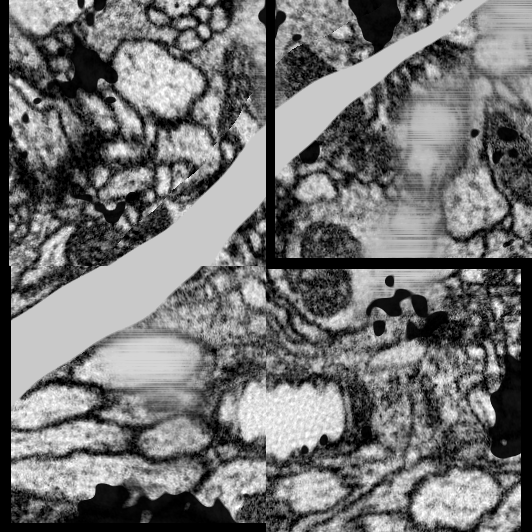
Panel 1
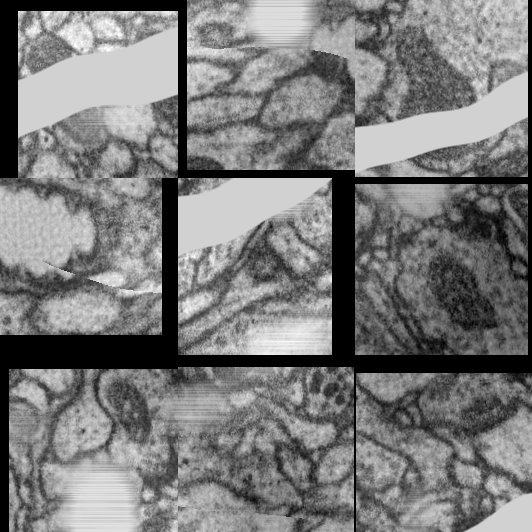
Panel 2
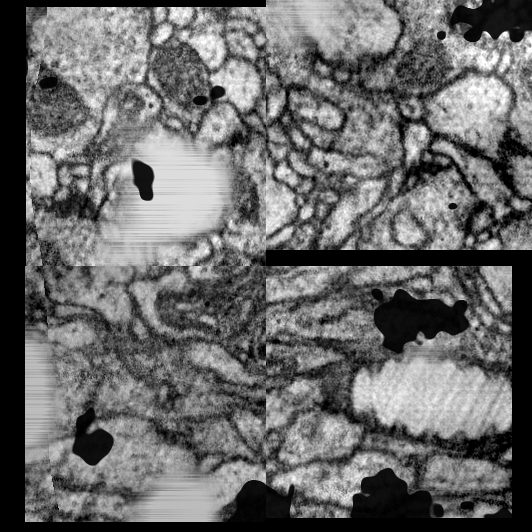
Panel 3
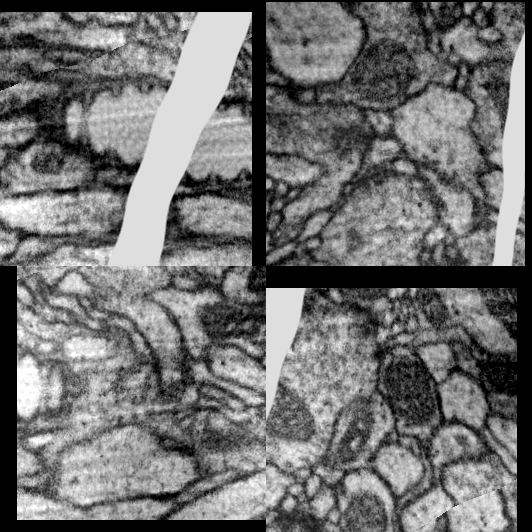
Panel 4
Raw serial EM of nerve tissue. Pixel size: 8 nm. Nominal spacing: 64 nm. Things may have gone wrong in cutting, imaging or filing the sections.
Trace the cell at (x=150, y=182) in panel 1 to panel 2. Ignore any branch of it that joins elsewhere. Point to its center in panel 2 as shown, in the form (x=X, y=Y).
(x=441, y=516)

